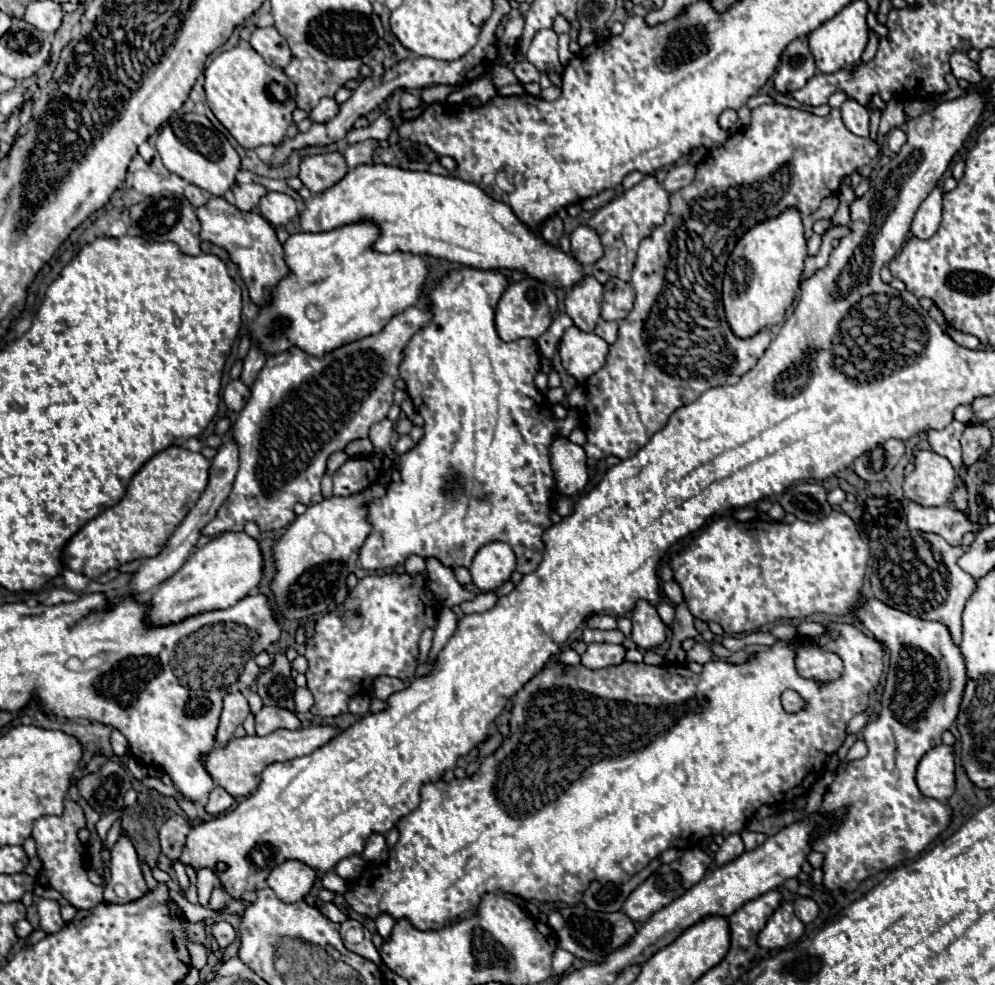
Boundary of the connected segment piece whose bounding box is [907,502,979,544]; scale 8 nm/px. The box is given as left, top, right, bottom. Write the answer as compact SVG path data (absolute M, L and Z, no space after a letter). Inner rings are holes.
M909 502L907 524L911 530L925 530L943 536L949 544L959 544L963 532L977 532L979 526L949 506L921 506Z

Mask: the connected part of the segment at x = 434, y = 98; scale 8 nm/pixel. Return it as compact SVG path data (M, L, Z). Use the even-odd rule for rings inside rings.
M429 86L429 88L421 90L421 98L423 98L423 102L425 102L425 104L445 102L447 94L451 94L453 90L457 90L457 88L453 88L453 86Z

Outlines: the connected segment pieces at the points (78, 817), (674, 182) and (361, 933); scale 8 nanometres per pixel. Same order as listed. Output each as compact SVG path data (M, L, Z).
M65 800L65 810L61 816L41 816L33 826L33 840L37 844L37 856L41 860L41 870L37 876L37 882L41 886L49 886L59 890L69 904L75 908L95 908L103 902L103 886L95 886L87 878L85 868L85 844L79 840L79 830L87 826L85 814L81 806L73 800Z
M679 162L675 168L671 168L663 180L663 186L667 188L667 192L675 192L679 188L685 188L693 182L695 178L695 164L689 162Z
M345 920L341 924L339 932L341 932L341 938L343 938L343 942L349 950L353 950L355 954L375 962L377 966L383 966L383 960L381 960L377 948L373 946L373 942L371 942L371 932L361 922Z

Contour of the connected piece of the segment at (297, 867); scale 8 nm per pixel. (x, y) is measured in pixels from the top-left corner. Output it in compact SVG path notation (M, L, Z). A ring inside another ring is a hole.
M287 860L271 870L271 874L267 876L267 886L277 894L281 902L293 904L309 894L315 876L315 870L307 864L299 860Z

